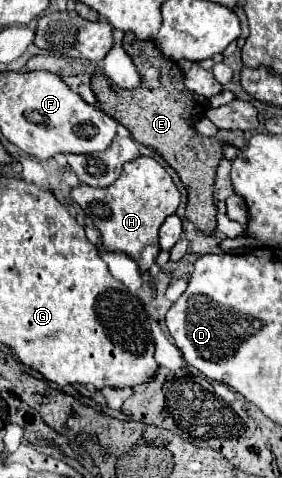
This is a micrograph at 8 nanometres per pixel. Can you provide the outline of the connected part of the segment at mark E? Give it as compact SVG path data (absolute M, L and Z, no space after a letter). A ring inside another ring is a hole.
M162 58L162 84L158 88L136 88L122 90L116 88L106 76L92 78L92 90L100 102L100 108L112 116L116 122L126 126L132 138L146 148L160 154L180 176L182 184L188 190L186 218L204 234L212 234L216 228L216 202L214 202L214 176L218 162L222 160L220 138L208 138L194 130L196 108L204 106L198 102L198 96L184 86L184 74L178 64Z

